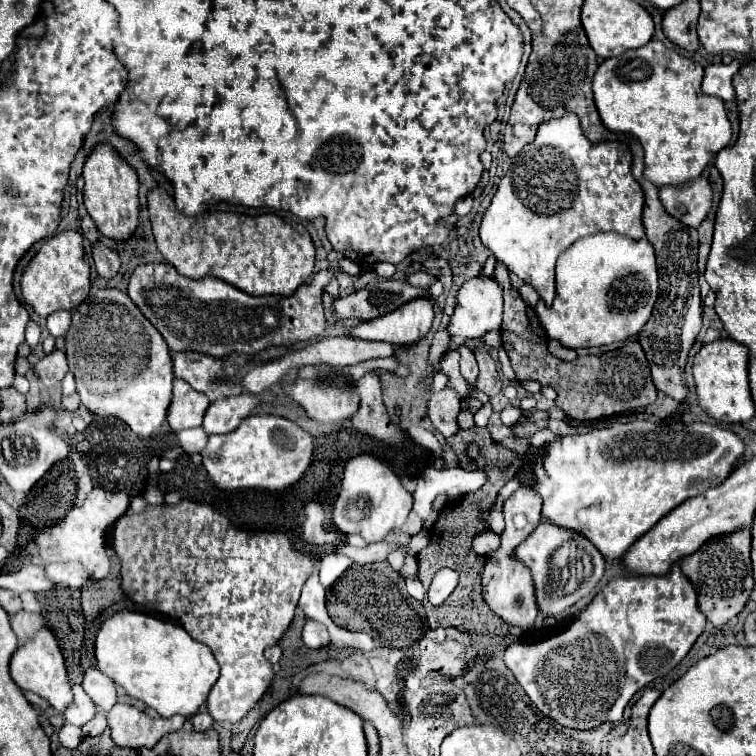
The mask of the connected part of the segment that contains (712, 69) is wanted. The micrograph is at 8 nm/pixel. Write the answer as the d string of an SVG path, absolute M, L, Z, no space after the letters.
M733 61L729 65L707 65L701 91L705 95L717 95L723 101L731 101L735 97L733 75L737 71L739 71L739 61Z

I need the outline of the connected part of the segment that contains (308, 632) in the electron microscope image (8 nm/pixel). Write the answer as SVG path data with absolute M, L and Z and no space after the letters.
M307 621L303 627L303 641L311 649L321 649L321 647L329 645L329 635L327 635L325 627L321 627L321 623Z

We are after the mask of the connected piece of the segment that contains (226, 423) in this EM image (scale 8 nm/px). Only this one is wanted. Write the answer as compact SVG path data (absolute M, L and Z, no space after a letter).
M249 393L217 399L209 405L209 409L205 413L203 429L211 435L213 433L231 433L259 405L261 405L259 395L249 395Z

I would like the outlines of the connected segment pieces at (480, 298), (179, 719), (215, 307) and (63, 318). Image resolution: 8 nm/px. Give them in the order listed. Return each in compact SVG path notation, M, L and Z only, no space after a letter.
M473 277L461 285L457 291L457 307L449 323L451 337L465 337L477 339L483 337L487 331L497 331L501 327L503 315L503 289L495 279L487 277Z
M117 703L109 713L107 713L109 729L111 729L111 739L119 747L131 747L131 749L141 749L141 747L155 747L157 741L171 733L179 731L179 727L187 721L183 715L173 715L169 719L157 717L151 719L143 711L139 711L133 705Z
M147 263L133 271L129 297L141 313L159 329L171 351L197 351L213 357L233 353L255 355L267 347L293 345L319 337L325 329L323 287L337 277L339 269L323 269L313 281L301 285L291 297L249 295L215 277L189 279L169 263Z
M55 311L47 317L47 329L53 337L61 337L71 327L71 311Z

